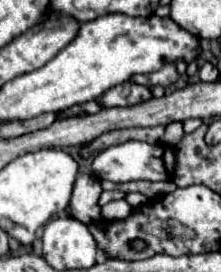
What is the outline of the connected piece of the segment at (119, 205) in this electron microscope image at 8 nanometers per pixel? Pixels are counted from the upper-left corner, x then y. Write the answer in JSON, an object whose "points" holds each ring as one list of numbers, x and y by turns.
{"points":[[110,201,102,207,102,217,110,219,126,219,132,213,132,207,128,205,128,201]]}

